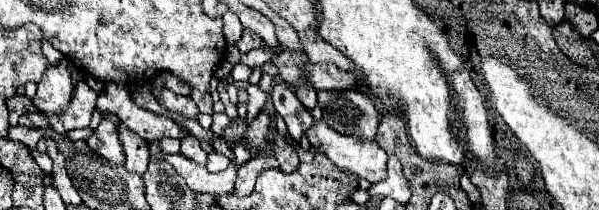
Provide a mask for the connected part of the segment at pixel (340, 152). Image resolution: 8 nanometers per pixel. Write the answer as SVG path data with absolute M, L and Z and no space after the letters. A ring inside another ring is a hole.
M324 120L314 122L306 134L312 148L322 150L344 172L354 172L358 178L364 178L370 184L386 178L388 154L378 148L374 140L366 142L364 138L338 134L330 130Z

